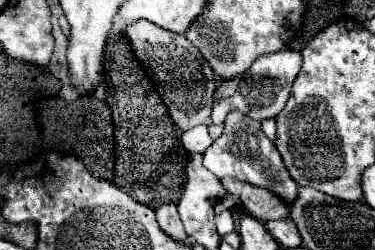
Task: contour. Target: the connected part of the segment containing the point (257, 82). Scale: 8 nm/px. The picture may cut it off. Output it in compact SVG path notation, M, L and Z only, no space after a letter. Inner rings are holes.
M279 50L279 52L263 54L261 58L257 58L257 62L253 62L253 66L249 70L243 72L243 78L241 78L241 84L239 84L237 92L229 100L219 100L215 104L213 114L211 114L213 124L223 124L225 122L225 114L231 108L237 108L237 110L245 112L253 120L275 118L283 110L285 100L289 98L289 90L293 86L293 80L297 78L299 70L301 70L301 54L299 52Z

